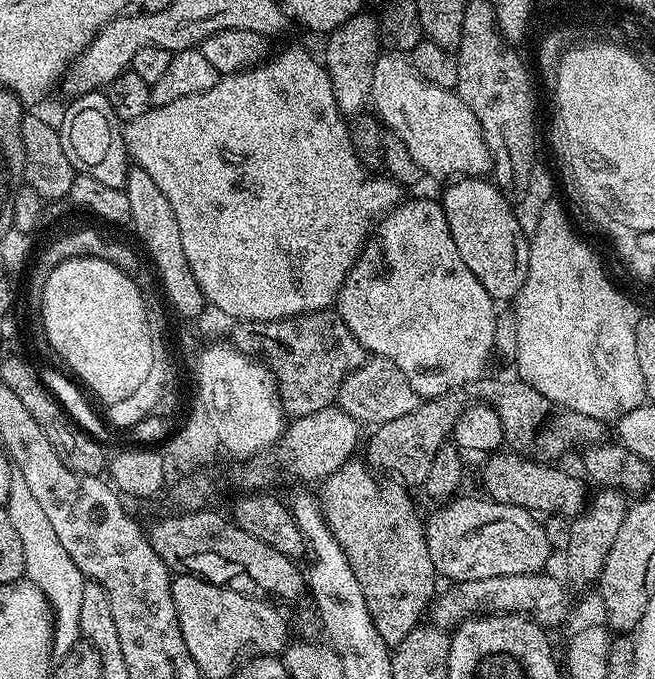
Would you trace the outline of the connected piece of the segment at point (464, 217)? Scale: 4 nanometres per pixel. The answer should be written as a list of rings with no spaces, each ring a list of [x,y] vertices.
[[[457,177],[440,196],[451,237],[462,257],[486,292],[497,302],[515,299],[529,272],[529,239],[512,210],[511,201],[483,177]]]

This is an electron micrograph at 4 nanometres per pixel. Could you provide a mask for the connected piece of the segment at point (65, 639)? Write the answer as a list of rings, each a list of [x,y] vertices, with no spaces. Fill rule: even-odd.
[[[27,483],[16,484],[16,488],[10,488],[10,498],[6,507],[14,525],[14,532],[22,542],[25,575],[42,590],[52,607],[52,656],[57,661],[65,657],[67,651],[81,641],[79,620],[86,577],[63,549],[58,534],[47,520],[47,515],[43,513],[42,508],[36,508],[36,504],[37,501],[27,488]],[[56,592],[60,592],[60,600],[56,600]],[[64,596],[68,596],[68,600],[64,600]]]

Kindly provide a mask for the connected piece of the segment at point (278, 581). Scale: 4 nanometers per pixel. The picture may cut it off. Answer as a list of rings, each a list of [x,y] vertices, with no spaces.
[[[183,510],[177,511],[175,514],[177,516],[164,516],[161,520],[156,520],[152,524],[152,529],[147,529],[146,535],[148,541],[154,546],[154,554],[158,554],[158,558],[162,558],[162,562],[166,565],[169,570],[173,573],[180,574],[191,574],[193,576],[201,576],[203,580],[209,580],[212,584],[217,584],[223,588],[229,588],[235,592],[242,592],[245,596],[250,596],[253,598],[263,598],[268,602],[276,602],[272,600],[296,600],[300,595],[305,595],[306,592],[306,576],[299,568],[297,561],[293,557],[282,554],[278,550],[274,550],[274,546],[266,546],[266,542],[262,542],[258,538],[254,538],[254,534],[246,534],[246,530],[242,530],[236,525],[227,515],[219,516],[216,512],[208,512],[209,510],[201,510],[199,512],[186,512]]]

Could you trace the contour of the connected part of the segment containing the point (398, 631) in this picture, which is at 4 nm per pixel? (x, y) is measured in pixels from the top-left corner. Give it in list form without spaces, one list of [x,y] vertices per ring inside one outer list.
[[[351,458],[345,461],[343,466],[334,470],[334,474],[323,480],[319,485],[318,503],[321,515],[328,523],[334,538],[338,538],[338,546],[342,546],[354,570],[354,578],[358,578],[358,586],[362,586],[374,630],[378,630],[382,642],[394,646],[402,642],[402,638],[406,638],[406,634],[410,634],[410,630],[414,630],[421,623],[420,615],[423,612],[425,615],[426,609],[433,603],[438,575],[427,552],[425,527],[412,509],[412,500],[408,497],[409,489],[404,486],[383,488],[372,477],[373,469],[363,459],[360,460]]]

